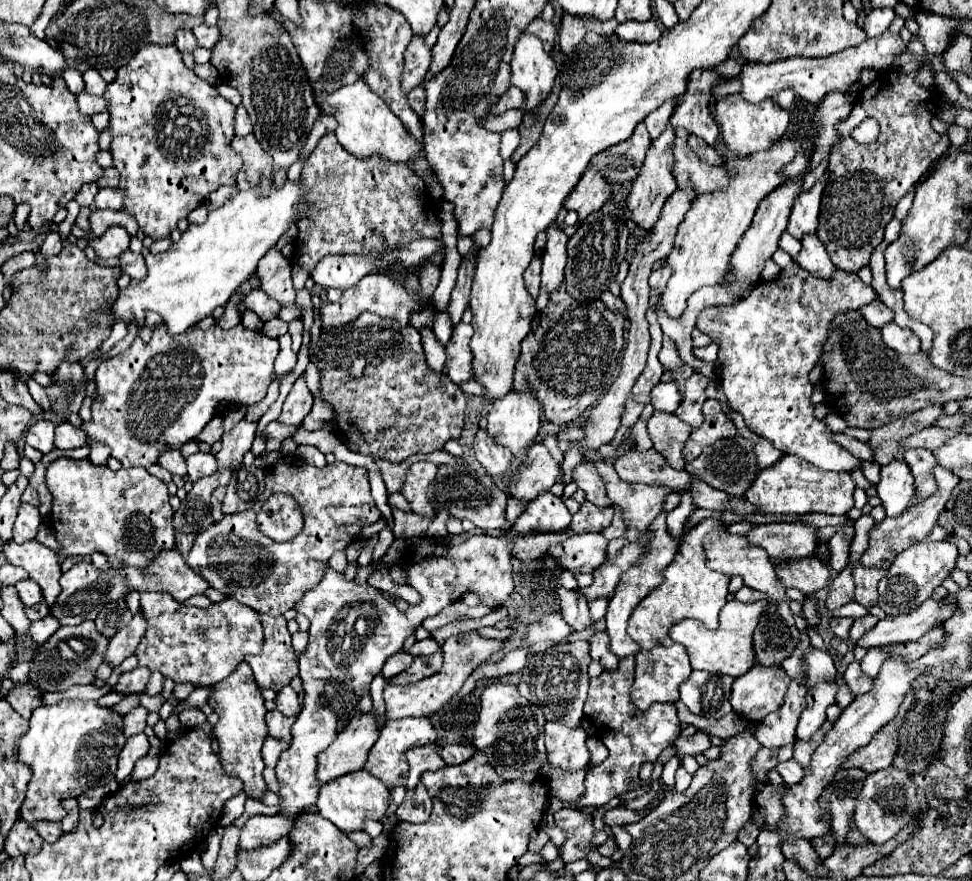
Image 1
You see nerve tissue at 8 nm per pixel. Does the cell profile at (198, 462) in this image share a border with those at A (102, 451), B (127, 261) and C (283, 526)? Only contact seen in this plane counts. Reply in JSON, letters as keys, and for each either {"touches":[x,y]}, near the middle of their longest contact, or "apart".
{"A":"apart","B":"apart","C":"apart"}

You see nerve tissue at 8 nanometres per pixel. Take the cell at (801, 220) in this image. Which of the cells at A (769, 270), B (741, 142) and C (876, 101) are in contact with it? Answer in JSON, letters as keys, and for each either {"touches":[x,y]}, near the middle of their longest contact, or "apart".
{"A":"apart","B":"apart","C":{"touches":[820,203]}}

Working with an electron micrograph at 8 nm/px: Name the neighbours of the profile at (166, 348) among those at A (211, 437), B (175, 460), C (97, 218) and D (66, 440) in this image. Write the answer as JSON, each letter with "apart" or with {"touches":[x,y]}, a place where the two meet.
{"A":{"touches":[206,424]},"B":{"touches":[164,452]},"C":"apart","D":{"touches":[84,432]}}

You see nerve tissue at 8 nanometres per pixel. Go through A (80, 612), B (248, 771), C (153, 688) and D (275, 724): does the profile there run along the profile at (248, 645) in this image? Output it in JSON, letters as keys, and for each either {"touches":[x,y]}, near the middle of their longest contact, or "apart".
{"A":{"touches":[164,591]},"B":{"touches":[227,675]},"C":{"touches":[159,671]},"D":"apart"}

